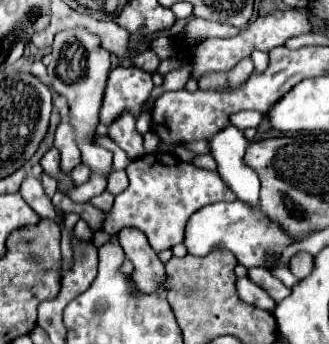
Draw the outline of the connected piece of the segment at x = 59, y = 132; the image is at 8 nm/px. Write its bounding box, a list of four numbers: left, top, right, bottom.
[54,121,80,171]

